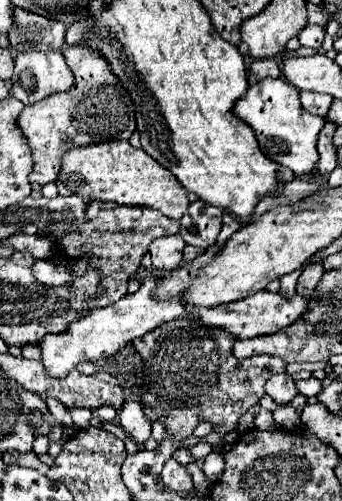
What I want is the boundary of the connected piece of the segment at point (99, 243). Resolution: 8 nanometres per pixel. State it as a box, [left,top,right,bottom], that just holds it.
[56,202,180,310]

